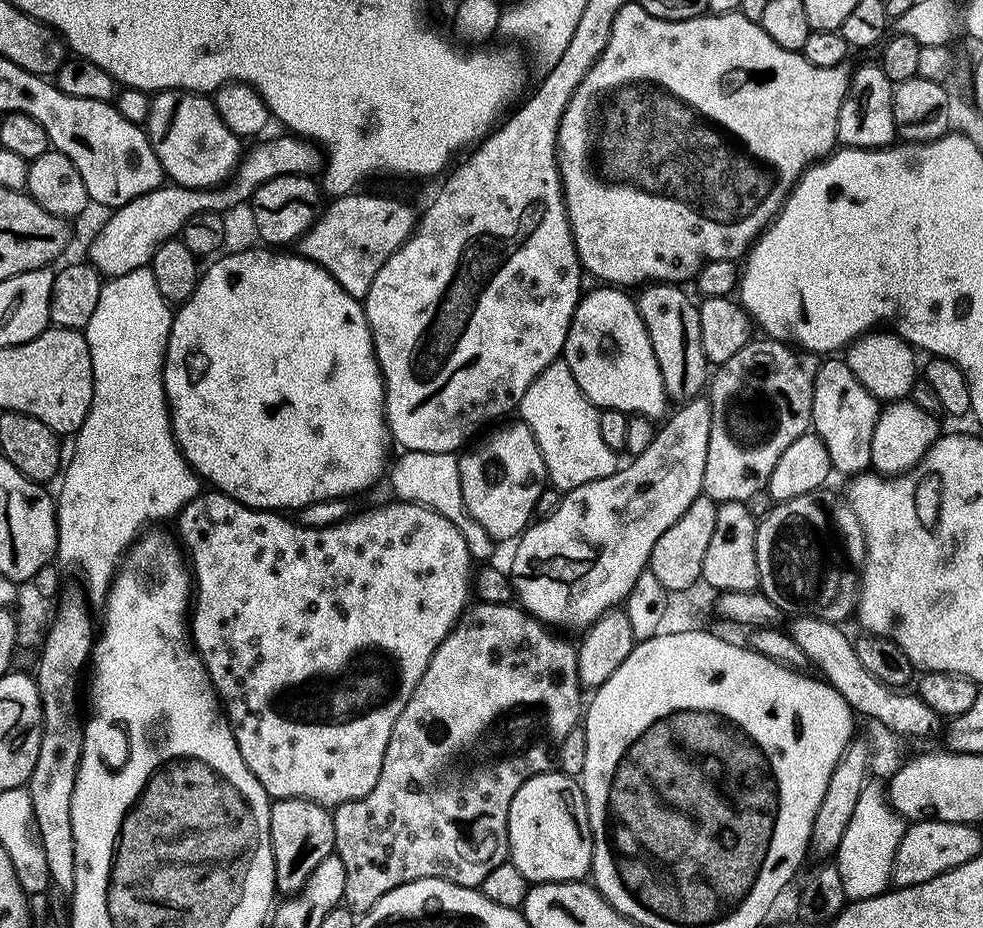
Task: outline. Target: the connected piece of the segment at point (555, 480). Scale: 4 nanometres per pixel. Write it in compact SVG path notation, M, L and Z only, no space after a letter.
M565 364L552 365L546 373L546 381L541 383L542 392L527 392L516 408L535 436L549 483L555 489L565 492L585 485L586 482L613 475L617 471L617 453L610 450L603 441L598 425L599 409L581 394L581 387L574 381L570 368Z

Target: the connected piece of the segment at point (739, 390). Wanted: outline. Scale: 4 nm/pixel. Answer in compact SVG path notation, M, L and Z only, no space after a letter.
M751 338L729 361L719 365L710 376L710 403L712 425L710 446L706 450L706 474L703 495L723 502L730 500L751 501L751 496L763 493L768 486L778 458L782 458L786 446L794 442L803 432L809 431L814 406L814 378L822 360L815 352L806 352L791 343L763 338Z

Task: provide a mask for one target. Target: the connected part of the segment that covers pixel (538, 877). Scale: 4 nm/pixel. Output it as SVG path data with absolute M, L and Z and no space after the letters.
M553 770L522 782L510 802L508 850L511 864L532 884L583 881L592 870L592 823L581 781Z

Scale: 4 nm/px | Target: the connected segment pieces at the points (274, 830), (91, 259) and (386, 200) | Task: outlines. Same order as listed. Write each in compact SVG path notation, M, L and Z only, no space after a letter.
M282 798L271 801L270 842L274 850L274 874L276 891L280 894L295 894L310 878L314 866L322 858L333 855L336 847L332 812L323 804L306 798Z
M295 134L283 135L256 144L249 152L247 149L230 179L223 184L212 188L183 188L182 185L168 182L115 209L109 215L112 217L105 222L104 229L89 242L87 263L104 278L130 274L139 268L149 267L158 246L179 237L183 233L186 222L190 222L194 214L227 213L227 208L232 208L243 200L244 203L251 201L258 186L266 183L270 178L278 178L286 174L307 176L319 173L322 168L321 149L305 137Z
M356 190L346 196L335 197L332 205L325 207L316 223L300 237L298 241L299 255L307 260L313 260L332 275L346 290L346 294L362 298L370 290L370 282L374 282L374 274L382 270L386 258L394 254L408 241L409 236L416 231L418 212L415 212L404 200L395 200L392 196L371 196L365 190Z

